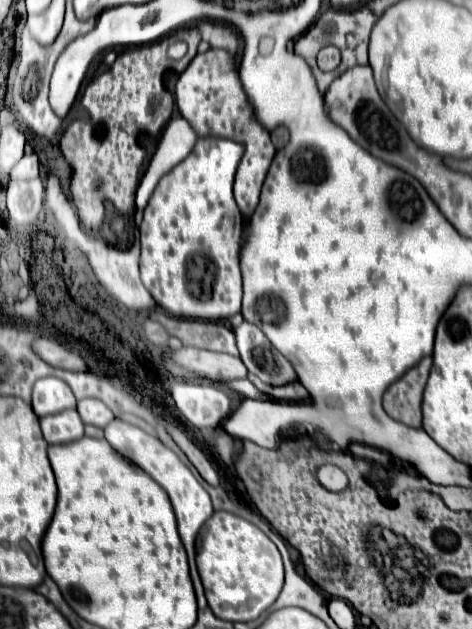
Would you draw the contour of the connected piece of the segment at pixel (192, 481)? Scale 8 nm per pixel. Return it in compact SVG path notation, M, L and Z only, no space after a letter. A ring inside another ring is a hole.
M113 420L107 428L105 428L105 438L107 442L121 454L125 456L127 460L131 460L133 464L137 464L139 468L143 468L171 498L171 504L173 504L173 510L175 510L175 516L177 516L177 526L179 526L179 536L181 536L181 542L185 544L187 548L187 554L189 554L189 560L191 560L191 572L193 572L193 586L195 586L195 594L197 594L197 606L203 610L207 608L207 600L203 596L203 586L199 582L199 576L197 576L197 570L193 566L193 558L195 558L195 536L199 532L199 528L203 526L203 522L213 514L213 506L211 506L211 498L207 494L207 490L199 484L199 480L193 476L193 472L177 458L175 452L171 452L169 448L165 448L155 436L143 432L141 428L133 426L133 424L127 424L123 420Z

